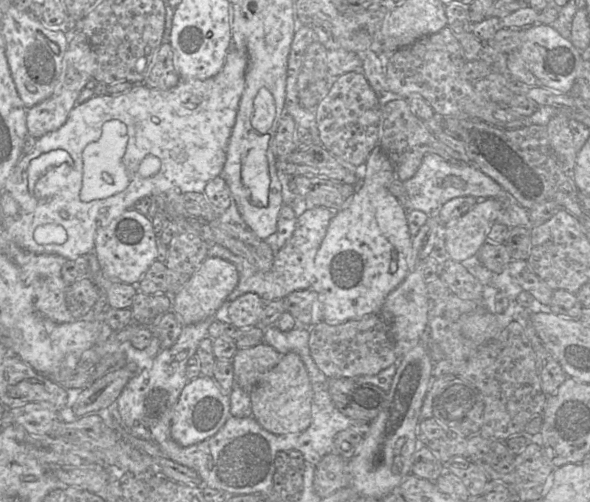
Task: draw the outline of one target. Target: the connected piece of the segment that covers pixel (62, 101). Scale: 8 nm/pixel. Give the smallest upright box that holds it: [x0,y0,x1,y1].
[26,31,95,139]

